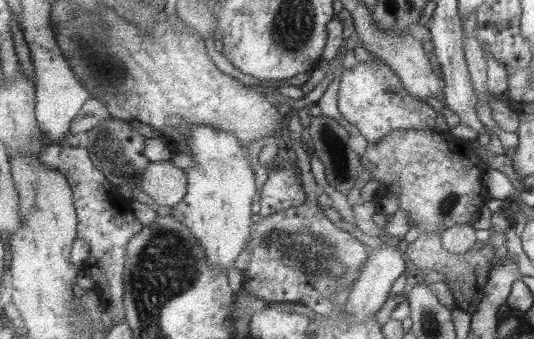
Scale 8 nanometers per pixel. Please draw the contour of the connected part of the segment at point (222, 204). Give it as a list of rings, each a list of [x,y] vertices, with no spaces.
[[[194,126],[188,130],[188,135],[190,138],[186,144],[189,145],[189,149],[186,151],[186,155],[193,157],[196,164],[191,168],[184,169],[187,177],[185,196],[178,203],[175,203],[169,211],[174,219],[192,232],[197,243],[200,243],[209,267],[215,267],[217,271],[226,271],[234,265],[236,257],[242,251],[242,245],[249,239],[250,223],[252,223],[250,221],[250,205],[252,205],[252,197],[256,193],[255,176],[252,175],[250,167],[244,163],[238,140],[234,139],[230,132]]]

